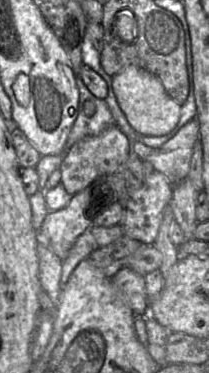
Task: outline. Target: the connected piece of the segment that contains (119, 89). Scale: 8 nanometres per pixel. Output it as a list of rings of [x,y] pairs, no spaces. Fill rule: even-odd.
[[[129,65],[121,69],[113,76],[113,89],[121,110],[139,135],[163,136],[179,122],[181,105],[166,92],[161,80],[145,68]]]

